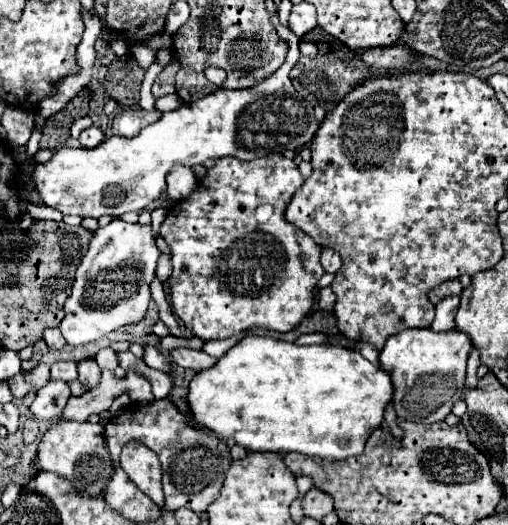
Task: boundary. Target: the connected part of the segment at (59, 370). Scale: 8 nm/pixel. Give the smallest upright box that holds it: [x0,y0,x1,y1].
[50,361,78,381]

